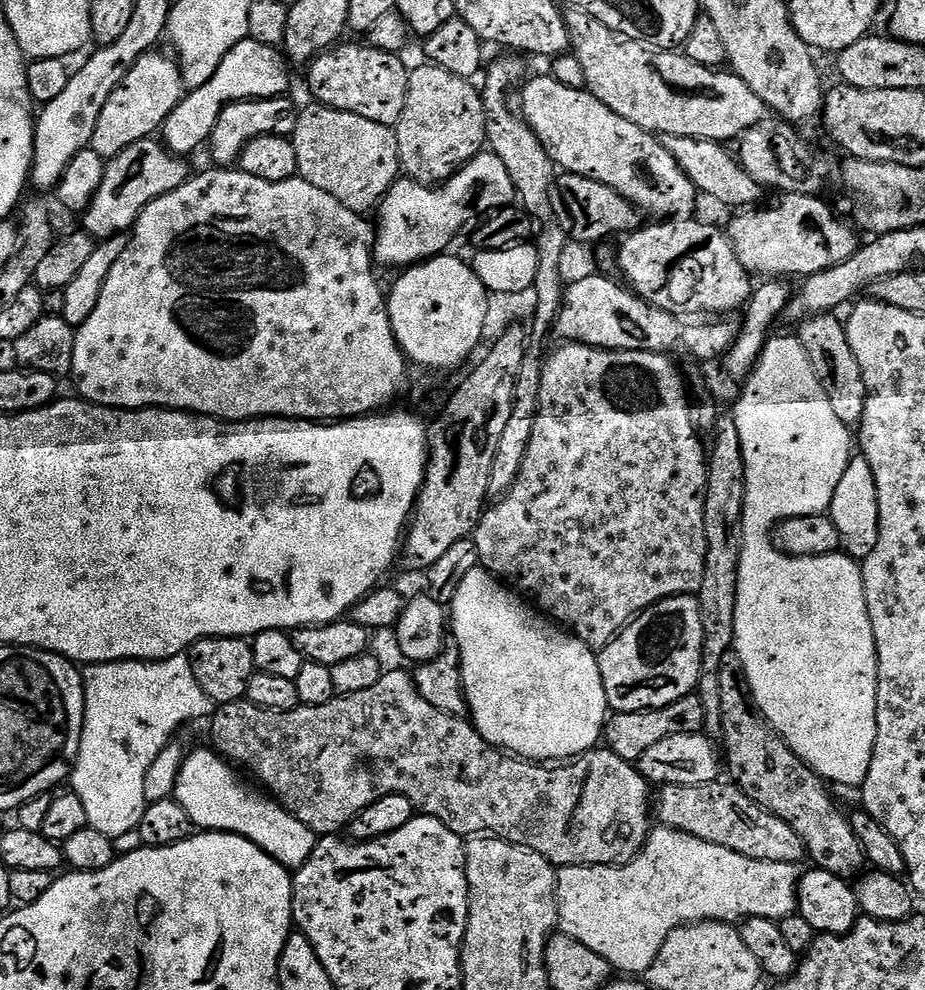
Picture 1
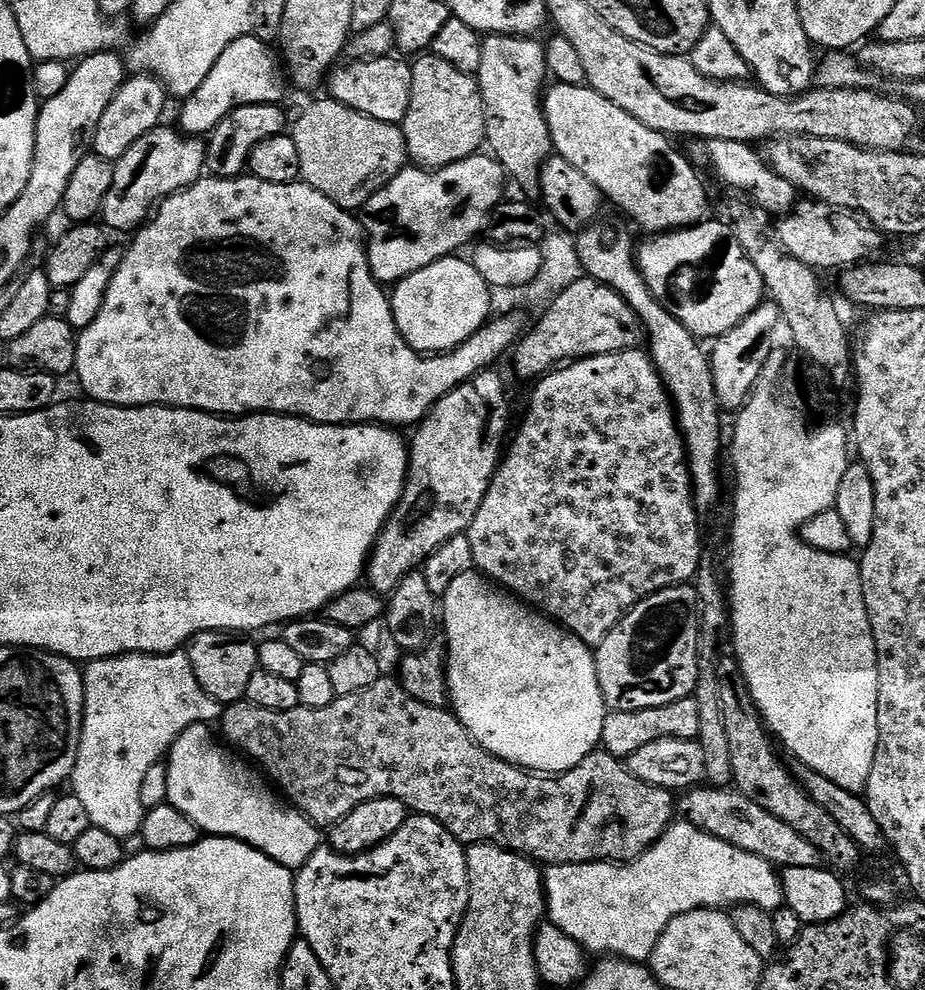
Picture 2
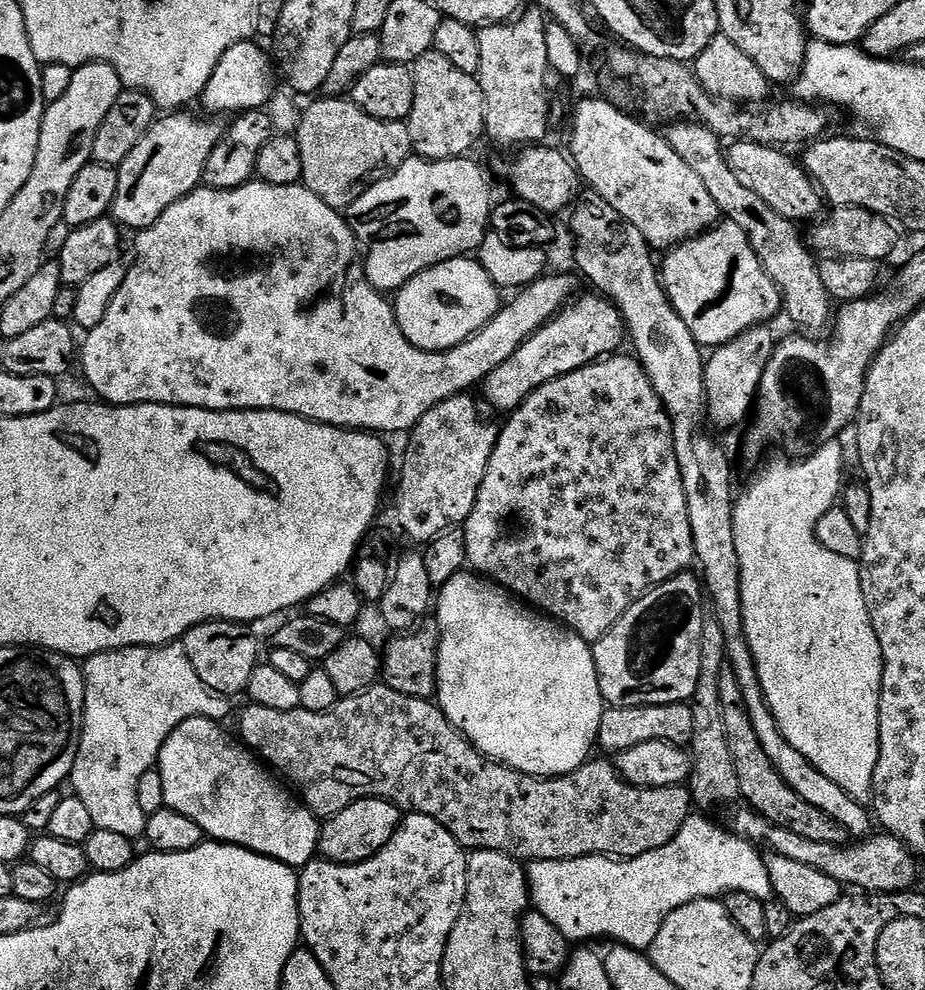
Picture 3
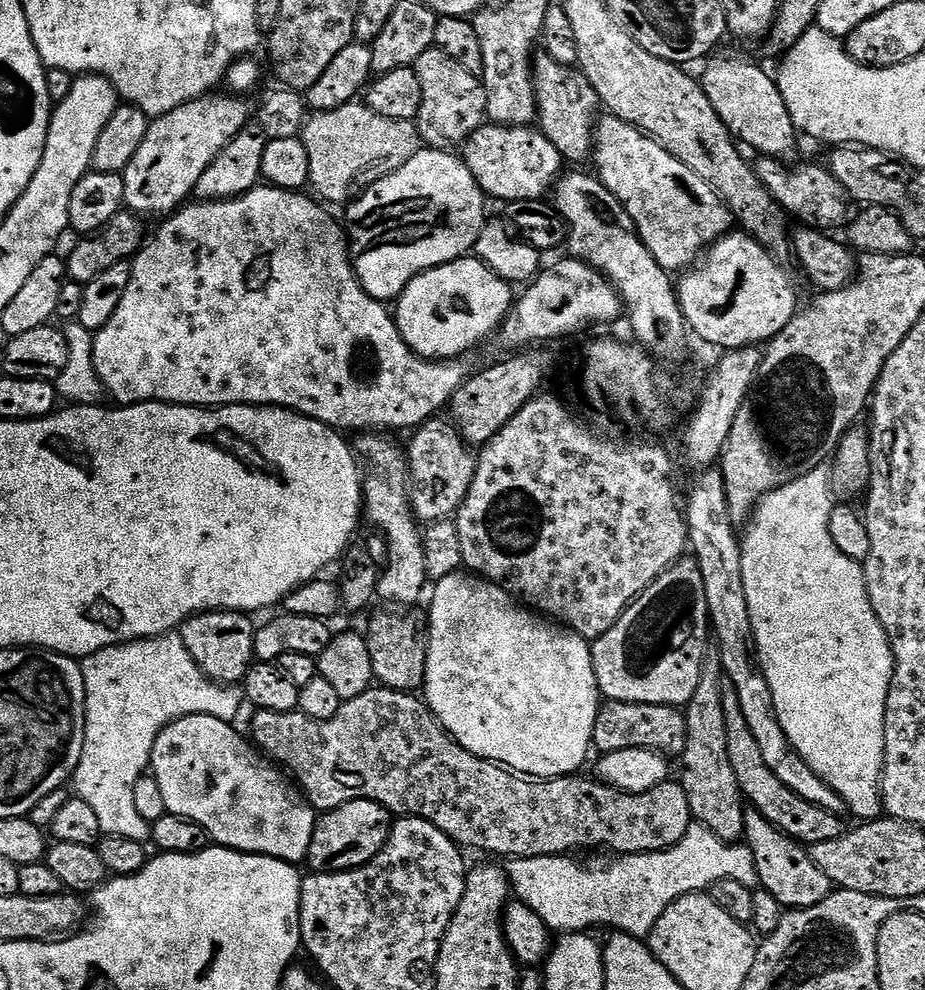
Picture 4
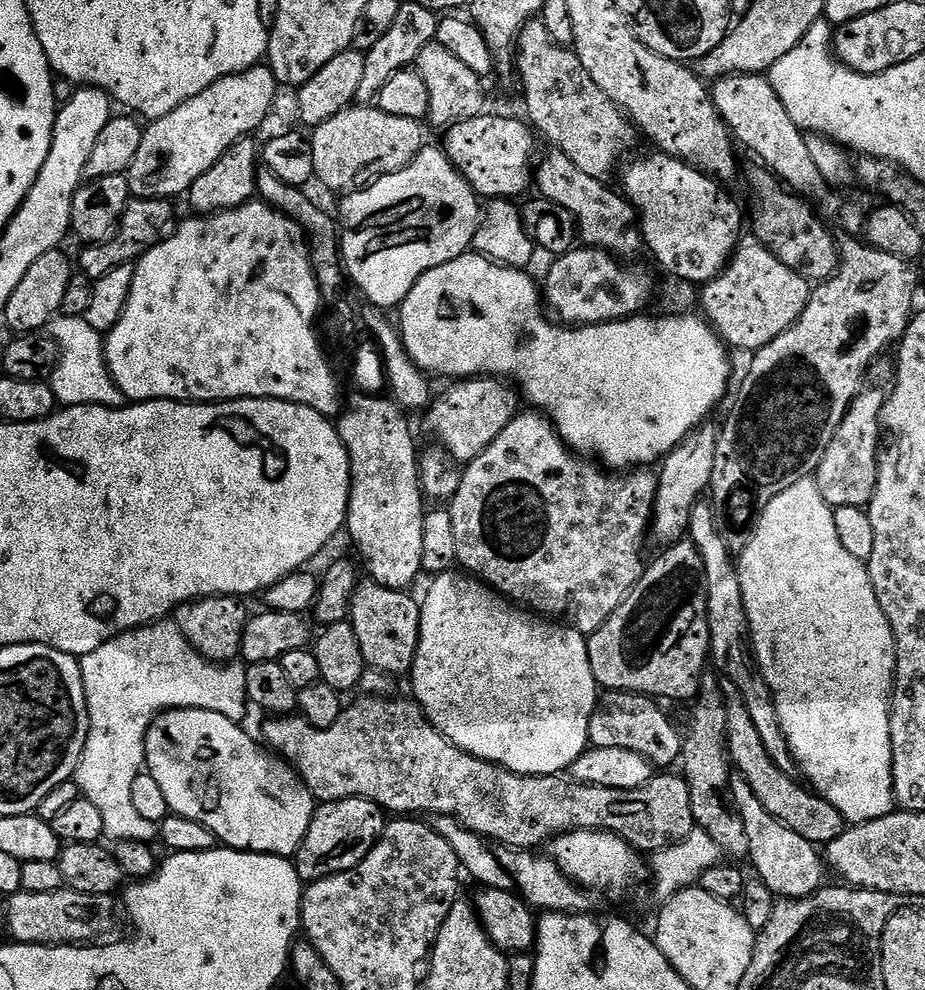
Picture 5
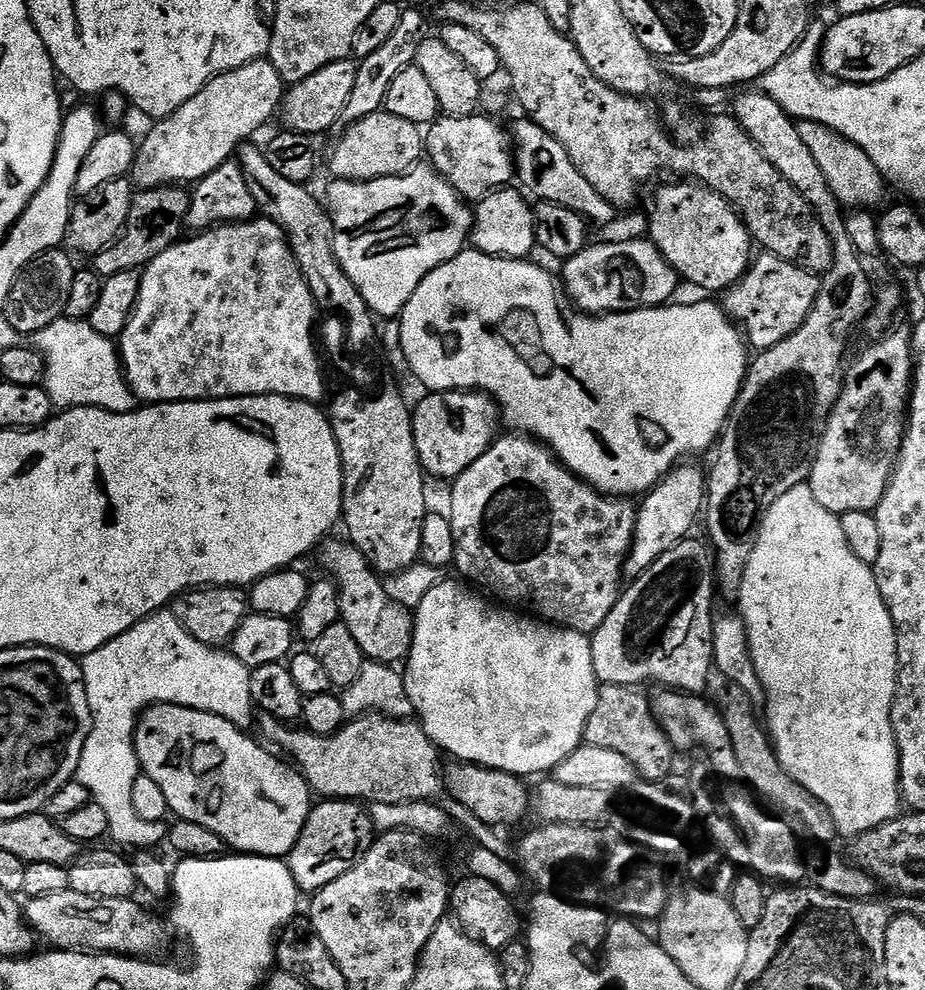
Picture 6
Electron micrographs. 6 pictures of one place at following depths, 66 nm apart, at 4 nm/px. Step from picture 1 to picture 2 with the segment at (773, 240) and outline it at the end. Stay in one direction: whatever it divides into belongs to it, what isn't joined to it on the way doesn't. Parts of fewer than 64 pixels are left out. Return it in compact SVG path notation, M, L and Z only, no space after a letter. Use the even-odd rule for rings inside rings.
M819 202L797 203L794 211L785 215L778 224L778 243L785 253L817 270L843 270L863 264L875 257L872 255L883 246L884 240L885 233L863 216Z

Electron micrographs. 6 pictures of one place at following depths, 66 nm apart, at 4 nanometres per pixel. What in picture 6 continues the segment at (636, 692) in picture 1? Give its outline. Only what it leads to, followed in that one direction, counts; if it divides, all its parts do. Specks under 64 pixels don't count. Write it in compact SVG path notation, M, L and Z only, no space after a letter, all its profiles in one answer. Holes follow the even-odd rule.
M689 538L682 541L678 546L674 546L674 550L666 550L666 554L662 554L662 558L658 558L658 562L654 562L654 566L650 566L650 570L646 570L641 576L635 577L621 591L620 600L614 606L614 610L610 610L610 614L606 614L606 622L602 622L602 626L598 626L598 630L591 633L594 674L600 684L627 684L629 686L652 684L651 686L663 686L678 692L690 692L693 694L700 694L705 691L703 688L707 686L708 679L714 676L714 661L712 658L712 622L714 619L714 611L712 612L712 592L714 596L718 584L714 579L717 575L714 553L703 539L701 539L702 541L696 539Z

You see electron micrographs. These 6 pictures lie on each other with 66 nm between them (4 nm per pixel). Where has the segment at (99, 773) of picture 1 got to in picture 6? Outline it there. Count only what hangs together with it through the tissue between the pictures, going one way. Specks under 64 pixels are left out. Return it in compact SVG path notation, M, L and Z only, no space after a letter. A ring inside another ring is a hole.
M161 610L142 618L142 622L130 626L130 630L118 634L118 638L98 646L98 650L83 657L80 672L84 676L86 698L90 702L92 729L86 738L86 746L82 746L82 758L76 767L74 779L86 786L91 803L102 806L102 811L106 813L108 836L111 839L116 839L120 844L136 844L134 846L137 849L149 849L155 859L162 862L175 861L179 853L174 850L174 846L165 844L168 828L163 823L142 822L142 818L138 818L137 812L134 811L134 782L142 774L139 759L136 757L136 723L141 713L153 705L177 704L180 707L193 708L194 711L220 715L240 729L251 729L251 724L252 727L254 724L254 705L250 690L252 669L238 662L238 658L233 656L231 651L211 648L198 642L198 638L189 634L182 622L174 618L171 610Z

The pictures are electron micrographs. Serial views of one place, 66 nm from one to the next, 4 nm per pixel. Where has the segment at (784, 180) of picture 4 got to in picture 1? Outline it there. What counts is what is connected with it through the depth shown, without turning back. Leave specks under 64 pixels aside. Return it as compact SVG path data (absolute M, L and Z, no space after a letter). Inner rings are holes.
M665 136L662 140L666 150L682 166L686 178L694 182L697 193L709 196L712 200L717 200L720 204L725 204L732 210L744 210L749 206L756 206L766 195L765 189L756 182L750 174L740 165L739 159L727 152L725 145L718 140L699 140L698 138L682 138L681 136ZM760 200L760 201L759 201ZM748 204L748 205L747 205Z

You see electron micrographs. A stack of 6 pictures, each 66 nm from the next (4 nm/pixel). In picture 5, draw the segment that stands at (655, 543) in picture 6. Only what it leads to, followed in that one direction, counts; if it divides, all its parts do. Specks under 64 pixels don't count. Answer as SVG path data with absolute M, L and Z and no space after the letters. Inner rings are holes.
M712 422L701 424L676 449L668 453L659 465L650 532L655 539L657 536L661 540L661 545L678 544L688 536L690 516L694 514L696 505L705 499L712 482L717 435L717 425L712 425Z

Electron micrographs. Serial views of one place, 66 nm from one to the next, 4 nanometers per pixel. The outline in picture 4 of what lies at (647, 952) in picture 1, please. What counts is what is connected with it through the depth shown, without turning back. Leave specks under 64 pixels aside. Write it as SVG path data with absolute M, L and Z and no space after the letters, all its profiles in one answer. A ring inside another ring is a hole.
M695 822L674 846L663 848L660 852L624 854L613 860L616 861L612 865L579 864L576 858L568 854L534 858L518 856L505 859L502 867L508 875L515 899L530 906L530 910L534 910L534 914L538 914L538 918L542 918L542 922L546 922L546 926L556 934L588 932L596 930L592 928L601 924L604 928L624 932L627 936L648 938L666 908L684 895L707 893L714 882L722 882L726 878L734 878L734 882L742 882L742 886L750 889L755 889L760 882L758 870L754 866L754 854L747 843L727 844L722 838L718 838L718 834Z

